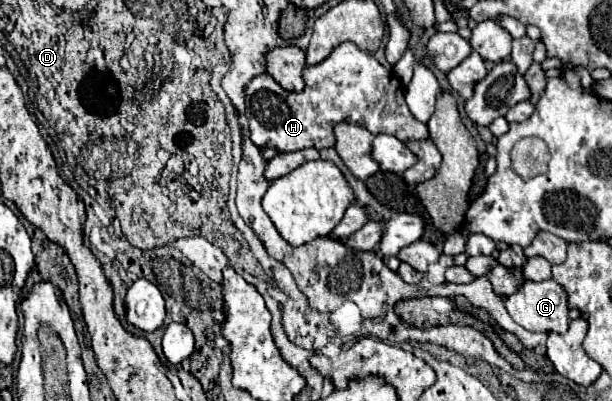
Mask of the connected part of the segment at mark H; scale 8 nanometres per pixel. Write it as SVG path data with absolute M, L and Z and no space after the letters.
M345 41L341 43L323 63L307 67L305 71L305 89L301 93L287 91L279 83L275 83L269 75L255 77L247 89L247 119L249 119L249 137L257 147L275 147L277 151L299 151L307 147L323 149L335 145L333 135L333 121L347 121L369 127L375 135L389 133L395 135L401 141L423 141L429 139L429 131L423 123L419 123L407 109L405 97L401 91L401 81L397 75L393 75L389 69L385 69L373 55L361 51L357 45Z

